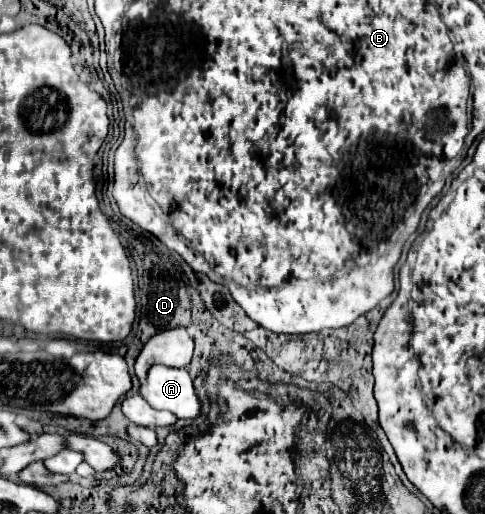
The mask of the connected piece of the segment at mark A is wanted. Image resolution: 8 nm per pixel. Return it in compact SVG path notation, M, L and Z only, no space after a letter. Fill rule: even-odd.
M162 364L152 366L140 394L152 408L168 410L182 420L194 420L202 412L202 402L186 368L170 368Z

